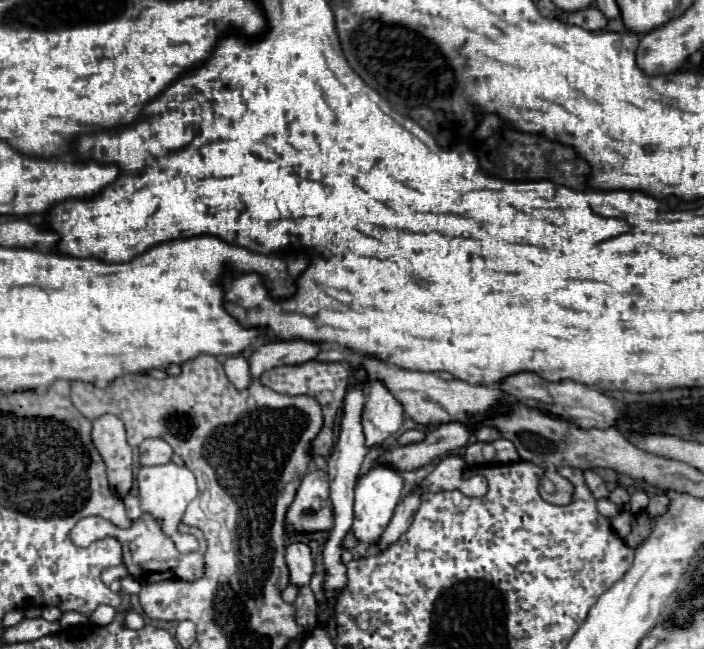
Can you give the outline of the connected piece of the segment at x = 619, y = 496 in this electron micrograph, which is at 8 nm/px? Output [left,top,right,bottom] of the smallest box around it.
[609,488,629,508]

